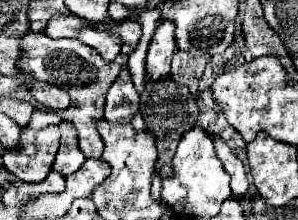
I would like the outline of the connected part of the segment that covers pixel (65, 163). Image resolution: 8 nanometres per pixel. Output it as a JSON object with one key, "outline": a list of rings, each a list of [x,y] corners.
{"outline":[[[62,121],[60,127],[62,127],[62,141],[60,141],[60,151],[56,155],[52,169],[56,169],[62,175],[70,175],[86,161],[86,157],[82,155],[80,147],[78,147],[76,127],[68,121]]]}

